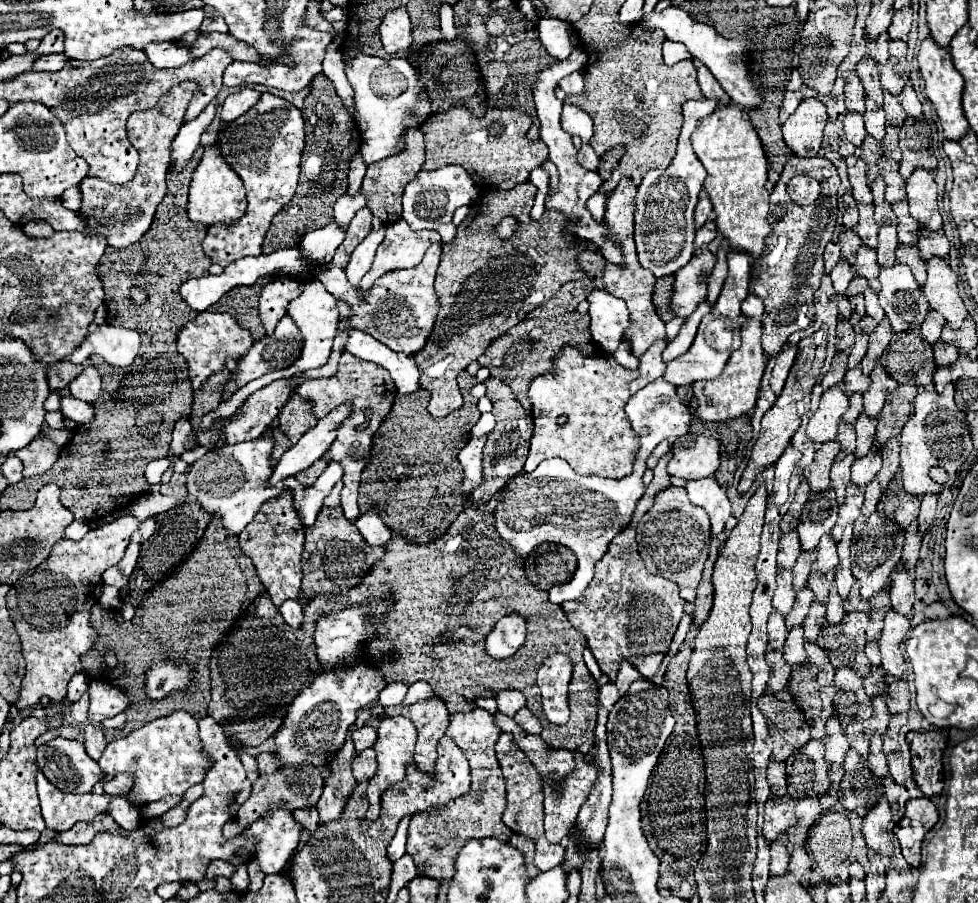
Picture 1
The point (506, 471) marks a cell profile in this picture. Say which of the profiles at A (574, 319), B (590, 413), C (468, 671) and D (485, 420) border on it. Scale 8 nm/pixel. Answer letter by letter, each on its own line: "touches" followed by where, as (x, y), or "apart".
A: touches (511, 391)
B: touches (529, 440)
C: touches (477, 502)
D: touches (495, 422)

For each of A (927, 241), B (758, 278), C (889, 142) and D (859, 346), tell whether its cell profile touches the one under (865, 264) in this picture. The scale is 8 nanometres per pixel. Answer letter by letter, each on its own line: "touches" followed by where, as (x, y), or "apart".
A: apart
B: apart
C: apart
D: apart

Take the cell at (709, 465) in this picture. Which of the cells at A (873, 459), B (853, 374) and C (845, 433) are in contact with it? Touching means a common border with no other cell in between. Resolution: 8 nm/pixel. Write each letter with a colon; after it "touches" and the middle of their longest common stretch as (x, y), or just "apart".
A: apart
B: apart
C: apart

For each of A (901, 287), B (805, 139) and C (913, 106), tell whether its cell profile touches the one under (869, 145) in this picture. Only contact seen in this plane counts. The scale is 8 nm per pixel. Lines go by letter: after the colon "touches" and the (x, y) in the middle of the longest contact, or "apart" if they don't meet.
A: apart
B: apart
C: apart

